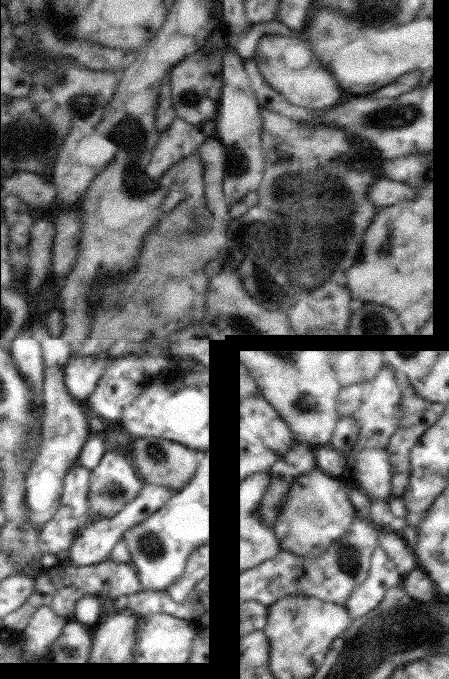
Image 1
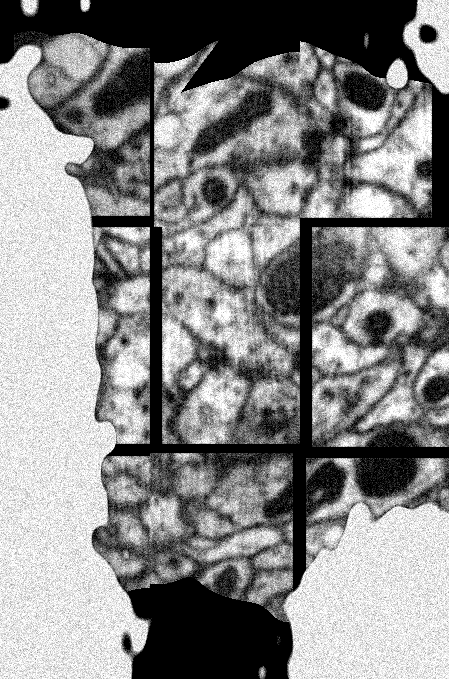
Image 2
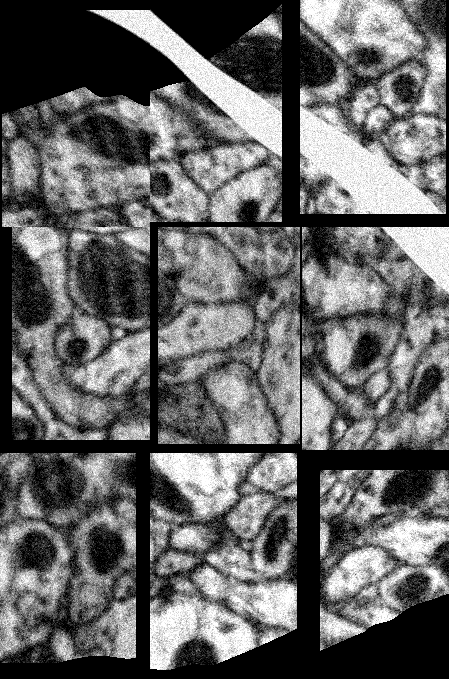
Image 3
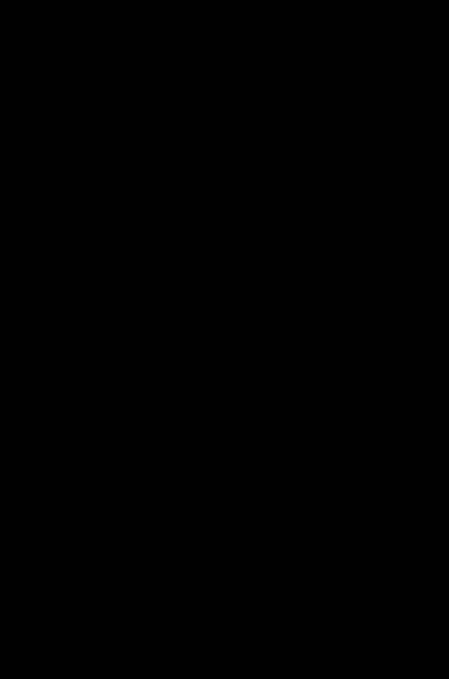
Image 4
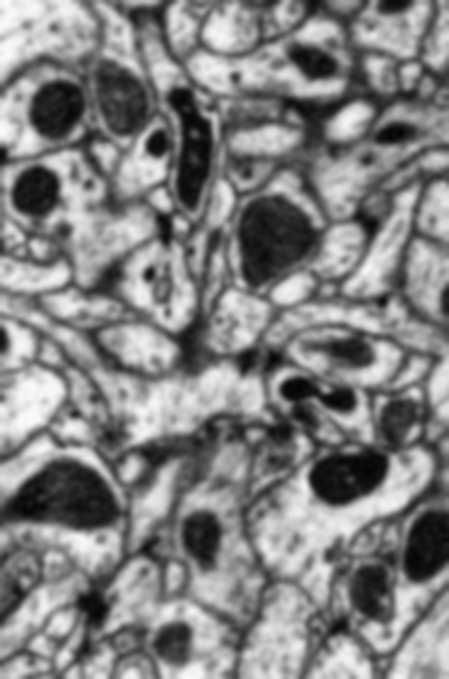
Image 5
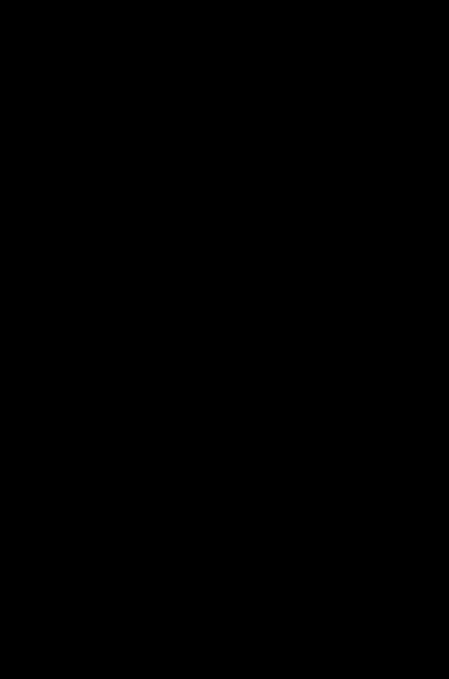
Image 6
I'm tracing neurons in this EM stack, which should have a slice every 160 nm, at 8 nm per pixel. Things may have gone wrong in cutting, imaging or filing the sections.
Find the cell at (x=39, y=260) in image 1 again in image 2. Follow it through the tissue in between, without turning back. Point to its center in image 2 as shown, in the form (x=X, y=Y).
(x=286, y=555)

